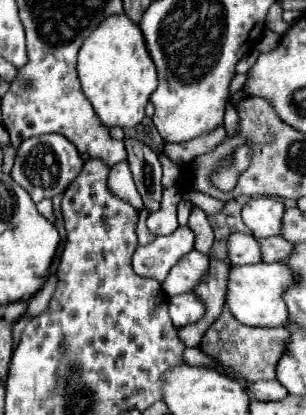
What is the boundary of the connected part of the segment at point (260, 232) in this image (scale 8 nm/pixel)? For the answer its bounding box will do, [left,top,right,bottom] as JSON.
[242,197,284,237]

